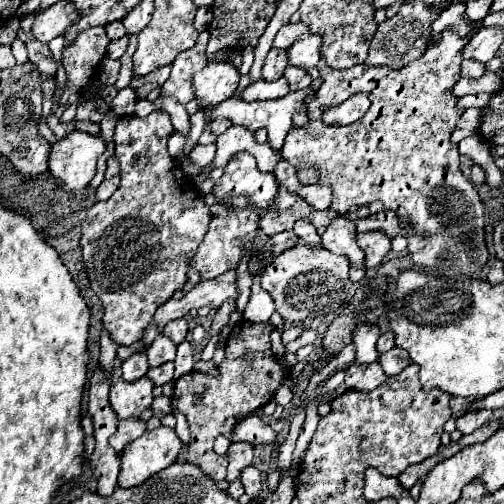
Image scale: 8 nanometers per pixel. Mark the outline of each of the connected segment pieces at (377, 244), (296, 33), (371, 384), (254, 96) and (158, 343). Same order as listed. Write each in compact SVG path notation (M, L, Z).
M384 231L358 233L356 241L358 241L360 249L366 253L366 259L364 259L366 269L374 269L376 265L380 265L380 261L386 257L386 253L392 247L392 239L388 239L388 235L384 235Z
M302 21L300 23L288 23L288 25L280 27L280 31L278 31L276 39L274 39L274 47L288 49L294 43L294 39L298 39L302 33L308 33L306 23L302 23Z
M350 363L348 373L346 373L346 387L354 391L372 391L374 387L382 385L386 381L386 373L382 371L380 363L370 363L366 367L358 363Z
M258 79L256 83L248 85L248 87L240 93L240 97L246 99L246 101L258 101L258 99L280 99L280 93L284 93L284 89L286 89L284 79L282 79L282 81L278 79L278 81L272 81L272 83L264 81L264 79Z
M158 335L154 339L154 343L146 349L146 355L148 355L148 365L150 367L158 367L166 361L174 361L176 357L176 345L172 345L172 341L164 335Z

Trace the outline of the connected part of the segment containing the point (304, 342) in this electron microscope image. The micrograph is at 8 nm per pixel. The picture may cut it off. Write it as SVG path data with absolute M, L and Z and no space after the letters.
M312 329L305 330L298 338L289 342L285 346L285 352L295 353L298 349L307 346L309 344L312 344L316 339L316 337L317 337L316 331Z

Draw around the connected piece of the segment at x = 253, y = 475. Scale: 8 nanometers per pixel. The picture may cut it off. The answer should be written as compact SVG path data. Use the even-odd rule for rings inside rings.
M246 467L242 471L242 477L240 477L246 493L250 497L256 497L260 493L260 487L262 487L262 477L260 477L260 471L256 467Z

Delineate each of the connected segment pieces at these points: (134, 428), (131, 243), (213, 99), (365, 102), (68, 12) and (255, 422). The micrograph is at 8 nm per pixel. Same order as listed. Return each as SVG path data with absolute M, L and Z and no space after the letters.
M124 419L118 423L118 431L110 437L110 445L114 447L116 455L122 455L122 449L126 443L134 441L146 431L146 423L140 419Z
M154 111L148 117L126 115L118 119L114 143L116 143L116 157L122 169L120 187L114 195L90 207L86 221L82 223L82 257L86 265L88 279L92 289L104 303L104 317L102 323L108 329L110 337L118 345L132 345L142 337L142 331L150 323L154 311L166 303L176 289L182 289L186 283L186 273L190 269L188 257L192 257L202 243L208 223L210 211L204 205L204 195L194 187L192 179L178 169L176 161L168 155L166 139L172 133L170 115L162 111Z
M212 61L194 77L196 99L200 101L200 107L216 105L232 97L238 89L238 83L240 83L240 73L234 63Z
M356 93L350 99L346 99L344 103L324 109L322 111L322 119L328 125L350 125L354 121L358 121L370 107L370 99L364 93Z
M58 1L54 5L50 5L48 9L40 11L34 15L34 37L42 43L52 41L58 35L64 35L64 31L68 27L72 27L72 23L76 23L76 19L80 19L80 13L76 11L72 1Z
M248 415L246 419L242 419L242 421L236 425L236 429L234 429L232 437L230 437L230 441L248 441L248 443L252 443L252 445L256 445L256 443L262 443L262 445L266 445L266 443L276 443L276 439L278 439L276 431L270 429L270 427L268 427L260 417L256 417L256 415Z

